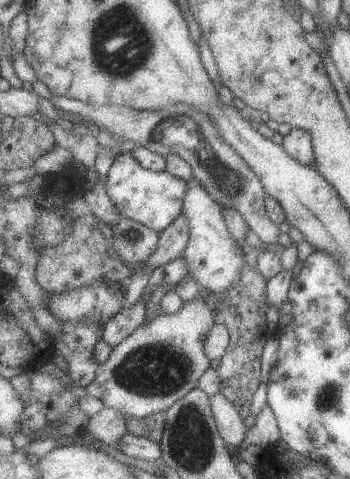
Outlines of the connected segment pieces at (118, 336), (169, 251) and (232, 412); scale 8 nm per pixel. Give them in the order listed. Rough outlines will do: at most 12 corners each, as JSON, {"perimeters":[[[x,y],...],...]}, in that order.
{"perimeters":[[[146,303],[125,306],[101,339],[116,348],[145,322]],[[181,213],[159,232],[158,248],[144,267],[153,270],[180,257],[190,226]],[[222,395],[210,404],[222,440],[240,447],[247,426]]]}

